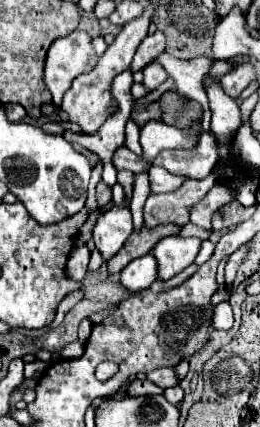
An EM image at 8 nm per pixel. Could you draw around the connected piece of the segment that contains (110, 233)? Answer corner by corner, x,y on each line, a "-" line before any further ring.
115,184
111,208
99,214
97,224
93,228
95,246
103,254
103,258
109,260
113,254
119,252
119,248
131,236
131,232
133,232
133,224
131,224
131,212
127,206
127,198
125,198
123,188

